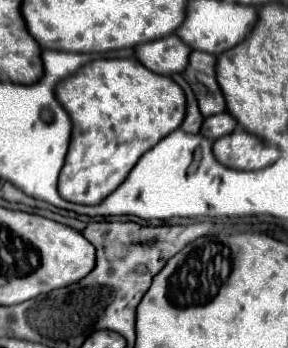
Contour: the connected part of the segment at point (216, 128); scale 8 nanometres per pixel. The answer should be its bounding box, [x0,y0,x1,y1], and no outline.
[201,113,237,141]

